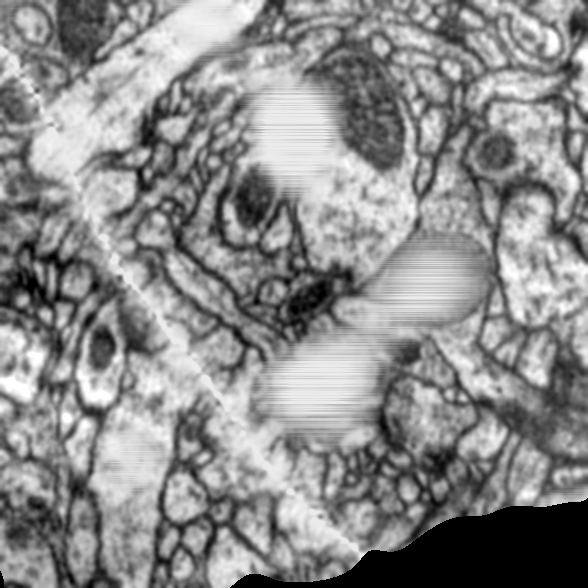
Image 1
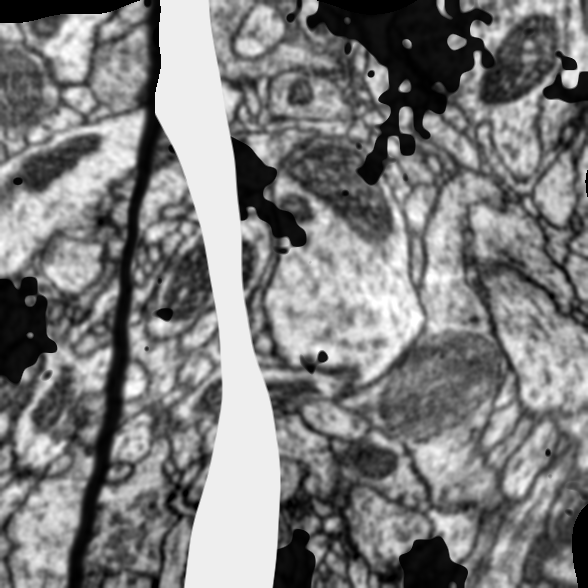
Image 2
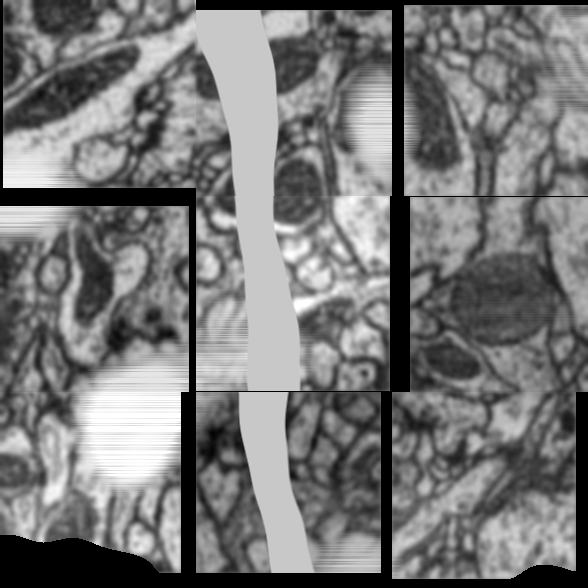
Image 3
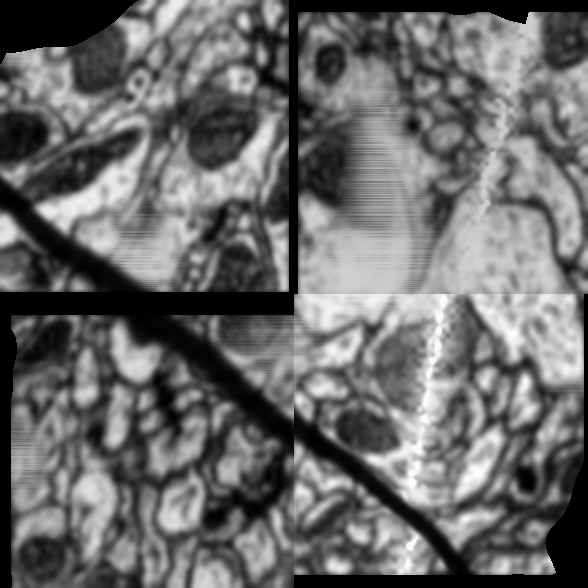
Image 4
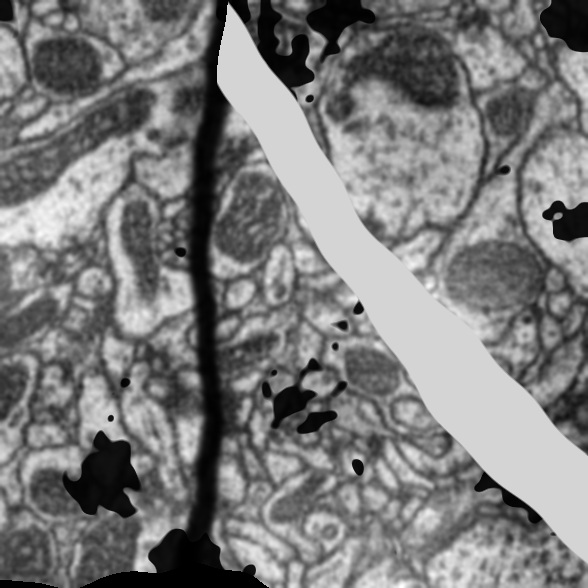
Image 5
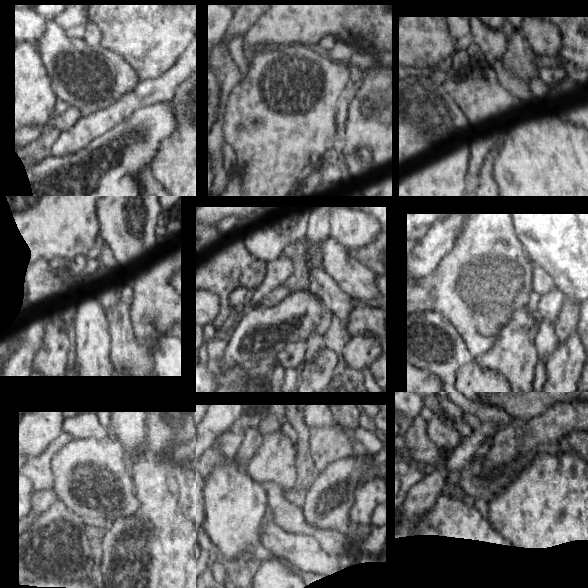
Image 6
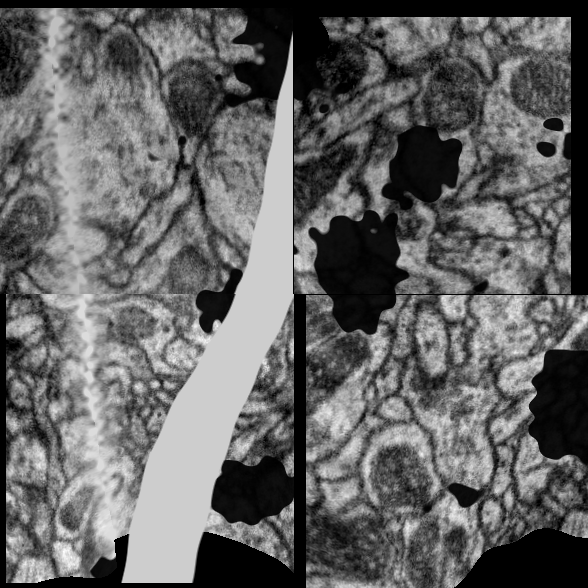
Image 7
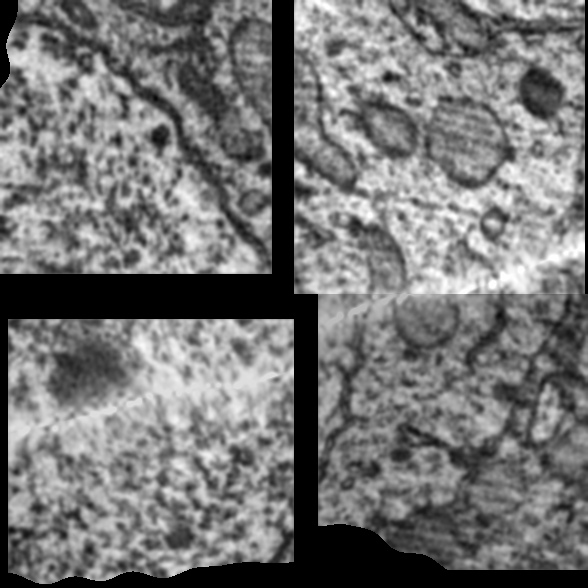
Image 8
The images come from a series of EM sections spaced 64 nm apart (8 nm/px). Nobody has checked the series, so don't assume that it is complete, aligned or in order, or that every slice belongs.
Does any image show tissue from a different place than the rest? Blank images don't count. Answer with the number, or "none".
8

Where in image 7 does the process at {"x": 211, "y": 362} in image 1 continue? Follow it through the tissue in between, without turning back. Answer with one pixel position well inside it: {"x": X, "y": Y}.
{"x": 22, "y": 305}

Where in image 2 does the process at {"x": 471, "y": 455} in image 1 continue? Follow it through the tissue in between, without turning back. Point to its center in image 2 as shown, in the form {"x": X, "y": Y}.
{"x": 453, "y": 538}

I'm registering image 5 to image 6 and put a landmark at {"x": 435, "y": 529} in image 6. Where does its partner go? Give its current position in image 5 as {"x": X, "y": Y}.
{"x": 369, "y": 578}

